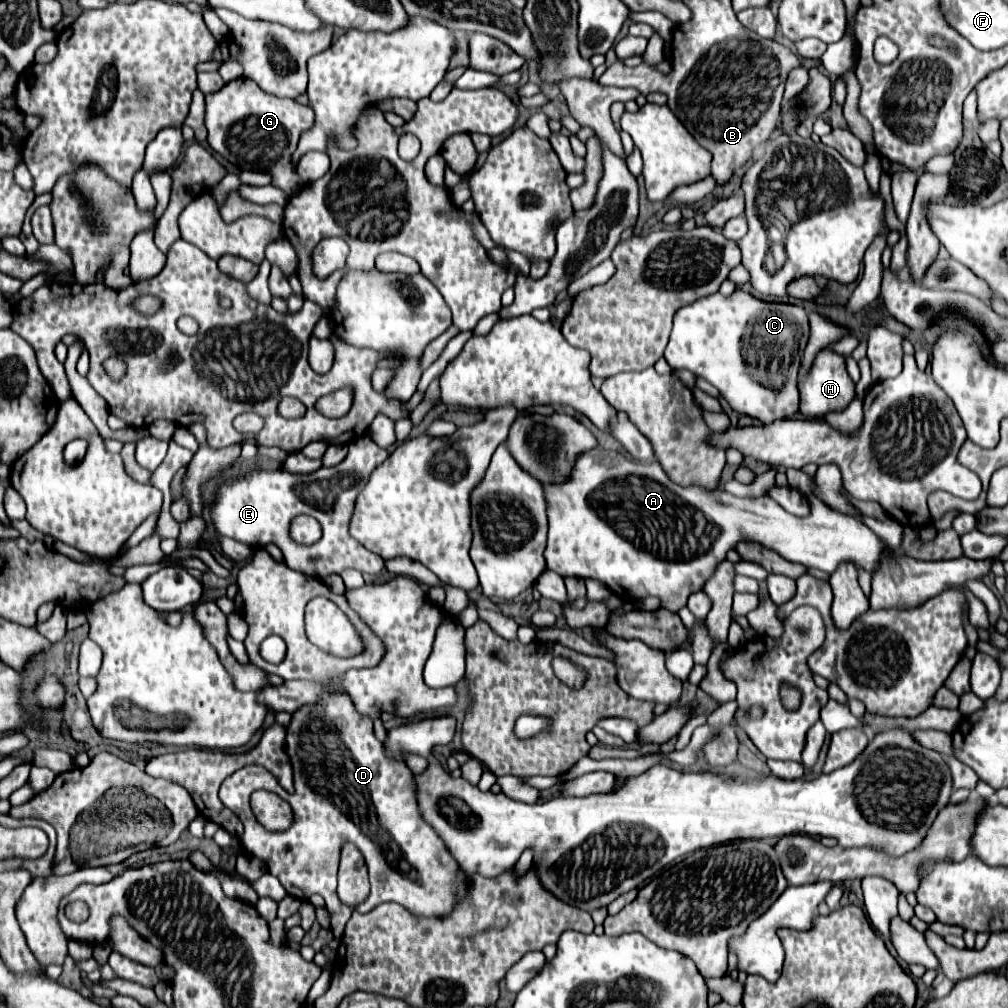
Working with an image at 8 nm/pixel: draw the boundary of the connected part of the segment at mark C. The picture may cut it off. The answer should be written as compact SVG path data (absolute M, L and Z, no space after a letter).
M735 290L731 296L715 292L703 300L695 300L695 304L679 308L673 318L673 330L665 348L665 360L673 370L685 368L695 376L711 382L735 412L757 418L761 424L769 424L771 420L797 414L799 398L795 398L795 382L801 352L807 346L807 340L809 318L803 306L765 302L743 290Z

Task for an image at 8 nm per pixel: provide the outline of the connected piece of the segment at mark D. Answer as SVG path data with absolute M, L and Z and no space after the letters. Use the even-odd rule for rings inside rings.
M325 692L315 706L303 706L299 712L291 714L291 722L287 724L285 736L285 752L293 766L293 782L295 794L285 792L275 776L267 772L267 768L251 764L243 766L241 770L233 772L225 778L219 790L219 798L245 826L245 834L241 838L241 846L261 858L267 864L267 870L281 880L287 894L299 900L307 900L313 894L321 894L325 898L325 906L331 910L331 930L339 940L343 936L343 928L353 914L353 908L345 906L337 896L337 864L343 842L351 842L361 850L369 868L371 880L371 894L369 900L357 910L361 914L373 910L383 902L399 902L409 908L417 916L447 916L453 906L457 904L459 896L465 892L461 886L459 864L447 852L443 840L433 832L431 826L423 820L417 810L415 802L415 784L411 780L411 770L403 762L387 760L383 754L383 744L375 738L373 720L355 712L355 704L345 692ZM253 790L269 790L279 794L283 800L291 804L293 810L293 824L285 832L269 832L263 828L250 807L250 798Z

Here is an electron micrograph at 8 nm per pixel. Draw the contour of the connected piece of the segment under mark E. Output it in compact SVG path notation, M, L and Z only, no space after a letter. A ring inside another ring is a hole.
M361 436L359 440L353 440L349 444L349 454L347 458L333 466L333 468L319 468L313 474L289 474L285 470L255 470L251 474L247 474L245 478L235 478L231 480L227 486L223 486L219 490L219 496L211 508L211 520L215 524L215 528L219 530L219 534L229 536L237 542L243 542L251 548L259 548L265 546L269 542L277 544L283 550L285 556L285 564L289 568L295 568L299 572L307 572L307 576L319 576L319 580L323 580L325 576L333 574L333 572L341 572L345 568L355 568L359 572L367 572L367 574L379 574L383 570L383 560L381 556L369 552L367 548L363 548L363 544L359 544L355 538L351 538L349 534L349 520L353 514L353 506L355 506L355 496L363 490L363 486L369 480L369 474L389 456L389 452L381 446L377 446L369 436ZM299 514L305 516L313 516L319 524L321 524L321 538L315 544L297 544L295 540L291 540L289 534L289 526L291 520Z

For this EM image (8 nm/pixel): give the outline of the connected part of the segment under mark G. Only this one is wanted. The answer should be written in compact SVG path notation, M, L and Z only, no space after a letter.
M237 78L225 84L219 92L207 94L205 100L205 128L209 134L209 146L241 170L271 172L273 182L277 182L277 186L287 196L293 196L301 188L301 178L291 166L291 154L295 152L303 130L311 128L315 120L311 108L291 98L277 98L267 94L247 78Z

